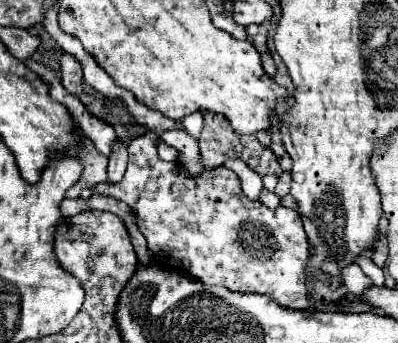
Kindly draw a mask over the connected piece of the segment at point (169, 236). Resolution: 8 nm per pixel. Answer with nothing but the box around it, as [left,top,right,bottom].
[92,131,308,307]

